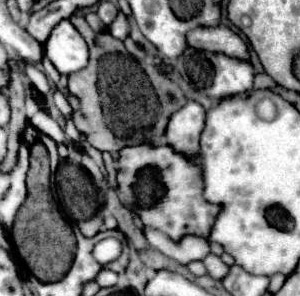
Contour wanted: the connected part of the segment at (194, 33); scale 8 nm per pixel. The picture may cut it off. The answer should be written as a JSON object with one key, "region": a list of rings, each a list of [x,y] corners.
{"region":[[[215,26],[215,28],[195,28],[187,34],[187,42],[191,48],[207,50],[207,52],[219,52],[237,60],[249,62],[249,50],[247,44],[227,26]]]}

